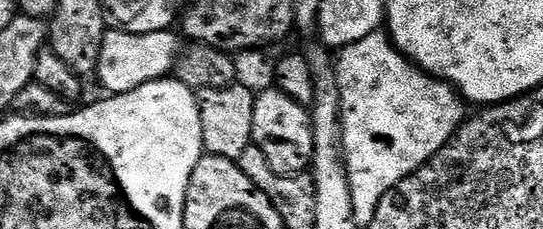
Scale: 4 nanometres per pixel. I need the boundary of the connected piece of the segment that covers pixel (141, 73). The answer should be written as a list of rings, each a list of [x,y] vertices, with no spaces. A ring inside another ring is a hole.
[[[109,29],[101,36],[97,48],[95,76],[106,87],[106,92],[122,95],[144,83],[166,78],[174,70],[179,57],[178,36],[172,30],[146,35],[132,35],[126,31]],[[177,38],[177,39],[176,39]]]

